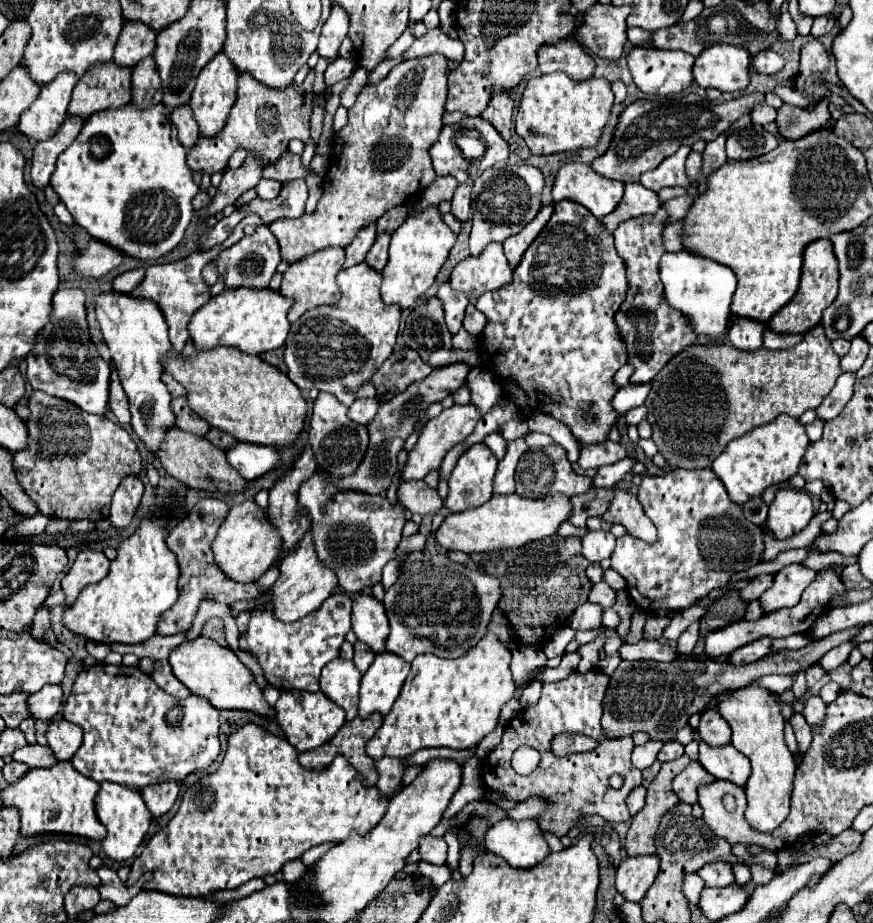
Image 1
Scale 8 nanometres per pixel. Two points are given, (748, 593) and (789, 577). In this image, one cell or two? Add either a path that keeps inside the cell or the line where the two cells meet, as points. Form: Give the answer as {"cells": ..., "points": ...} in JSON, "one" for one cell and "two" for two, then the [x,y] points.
{"cells":"two","points":[[759,600],[759,597],[761,597],[761,595],[765,593],[765,591],[769,589],[769,587],[773,584],[774,575]]}

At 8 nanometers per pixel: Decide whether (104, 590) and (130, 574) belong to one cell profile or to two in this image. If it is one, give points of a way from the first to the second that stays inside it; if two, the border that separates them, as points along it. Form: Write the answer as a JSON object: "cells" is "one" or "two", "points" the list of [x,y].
{"cells":"one","points":[[121,588]]}

